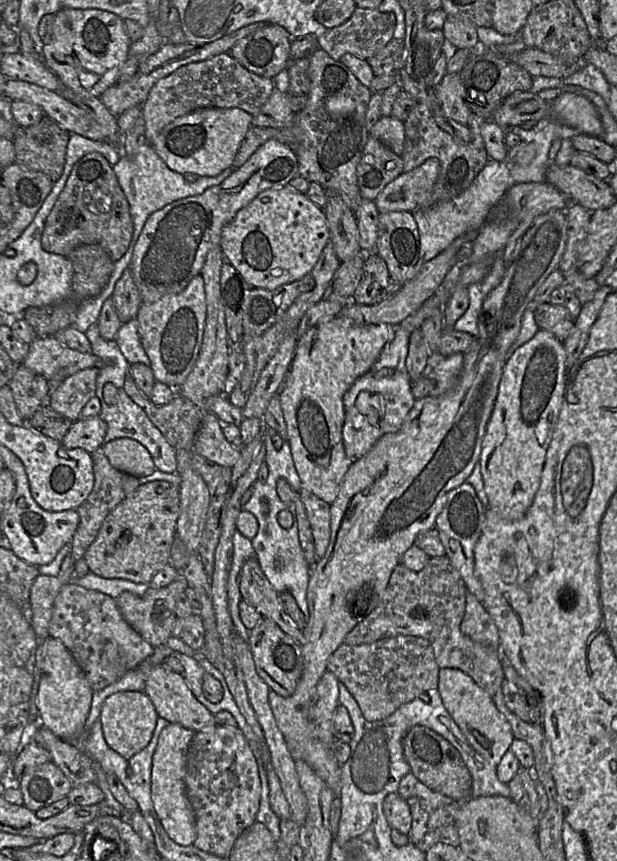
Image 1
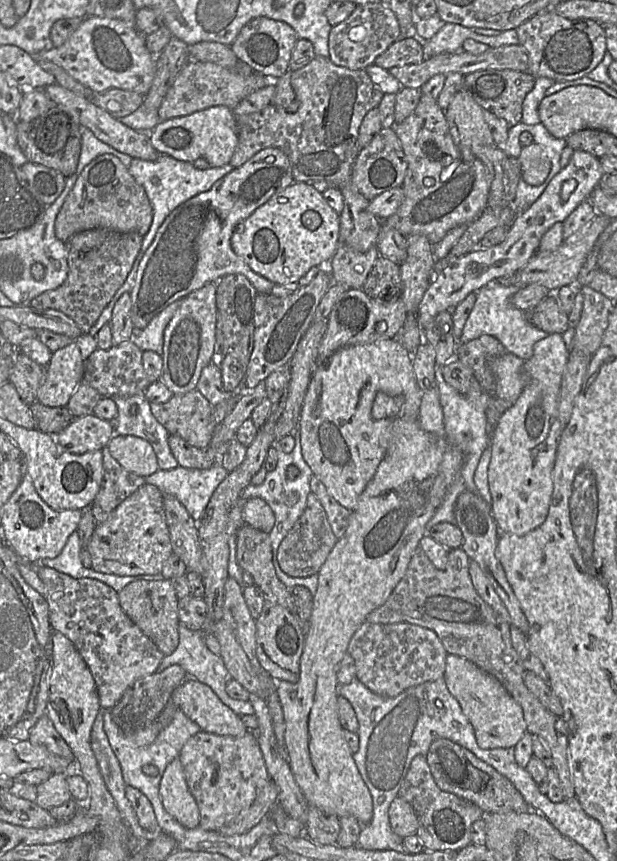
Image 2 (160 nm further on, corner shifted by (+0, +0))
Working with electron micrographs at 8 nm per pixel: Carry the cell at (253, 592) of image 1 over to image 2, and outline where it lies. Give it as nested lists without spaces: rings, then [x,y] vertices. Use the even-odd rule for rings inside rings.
[[[243,524],[236,532],[237,562],[250,575],[265,599],[275,601],[295,615],[288,589],[279,581],[273,564],[269,534]]]

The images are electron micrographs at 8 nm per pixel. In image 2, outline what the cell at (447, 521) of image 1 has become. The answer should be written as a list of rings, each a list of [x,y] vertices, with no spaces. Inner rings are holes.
[[[466,489],[459,494],[453,512],[454,522],[463,534],[463,543],[460,548],[465,551],[470,560],[476,561],[487,572],[495,591],[508,611],[510,624],[514,624],[526,634],[529,629],[527,618],[509,584],[503,566],[496,557],[499,528],[492,515],[491,506],[483,500],[479,493],[473,493]]]

